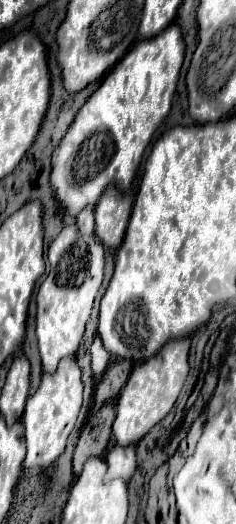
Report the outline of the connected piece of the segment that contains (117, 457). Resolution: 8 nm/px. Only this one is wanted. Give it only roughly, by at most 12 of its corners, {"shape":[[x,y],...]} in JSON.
{"shape":[[112,447],[108,473],[128,481],[136,471],[136,447]]}

